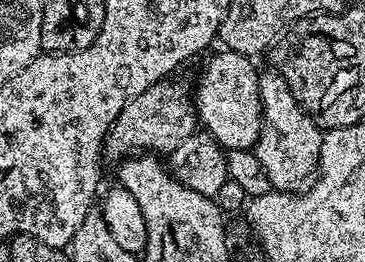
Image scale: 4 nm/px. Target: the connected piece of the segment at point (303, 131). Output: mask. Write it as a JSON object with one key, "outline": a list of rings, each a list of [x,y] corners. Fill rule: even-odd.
{"outline":[[[276,71],[263,72],[259,76],[258,94],[262,100],[262,133],[252,151],[260,159],[275,190],[297,190],[298,184],[309,182],[317,170],[323,130],[315,118],[304,112],[288,83],[284,83]]]}

